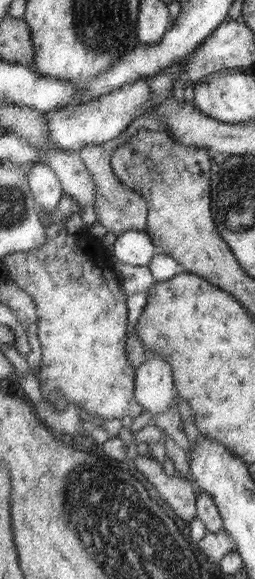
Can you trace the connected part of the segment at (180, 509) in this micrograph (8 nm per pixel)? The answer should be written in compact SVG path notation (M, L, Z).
M137 455L134 467L152 483L160 496L173 509L173 513L184 522L191 522L196 517L197 494L192 481L180 475L170 476L164 472L163 465L146 455Z

